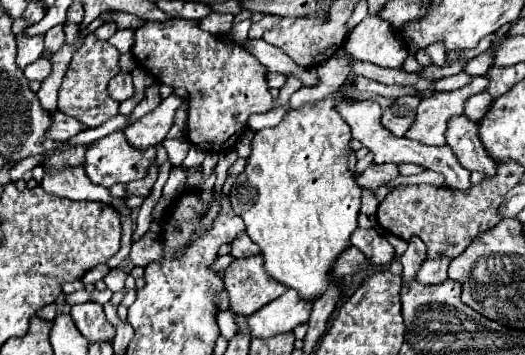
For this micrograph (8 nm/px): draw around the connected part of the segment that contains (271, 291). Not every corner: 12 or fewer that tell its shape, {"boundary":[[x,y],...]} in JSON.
{"boundary":[[260,254],[224,270],[230,310],[254,314],[288,290]]}

